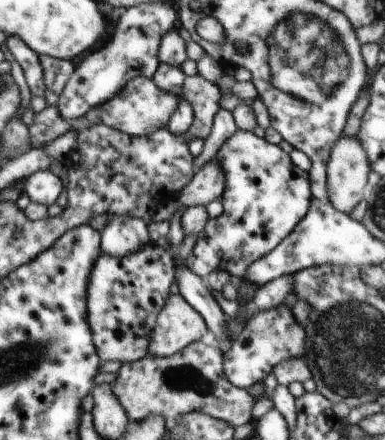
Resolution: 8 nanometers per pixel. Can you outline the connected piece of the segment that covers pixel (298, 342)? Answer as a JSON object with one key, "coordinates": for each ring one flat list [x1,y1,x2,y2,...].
{"coordinates":[[283,302,270,311,252,315,252,319,248,320,238,337,232,341,232,347,223,353,224,377,235,387,249,390,254,383,266,379,278,363,282,363,284,359,304,358,304,353,306,353,304,326,298,324,290,307,286,307]]}

